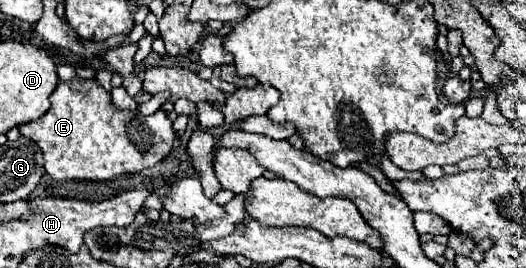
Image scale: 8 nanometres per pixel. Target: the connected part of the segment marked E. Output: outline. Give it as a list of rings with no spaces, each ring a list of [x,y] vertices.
[[[73,77],[71,81],[59,81],[49,101],[51,109],[37,121],[19,125],[19,133],[39,145],[45,157],[45,171],[57,181],[83,181],[83,179],[107,181],[125,173],[139,173],[163,161],[167,153],[173,149],[175,131],[171,127],[171,119],[163,109],[155,111],[153,115],[141,115],[137,109],[135,111],[115,109],[111,93],[107,93],[97,79]]]

